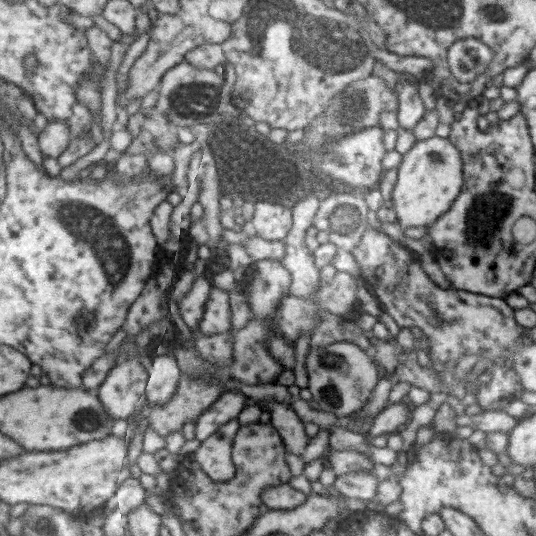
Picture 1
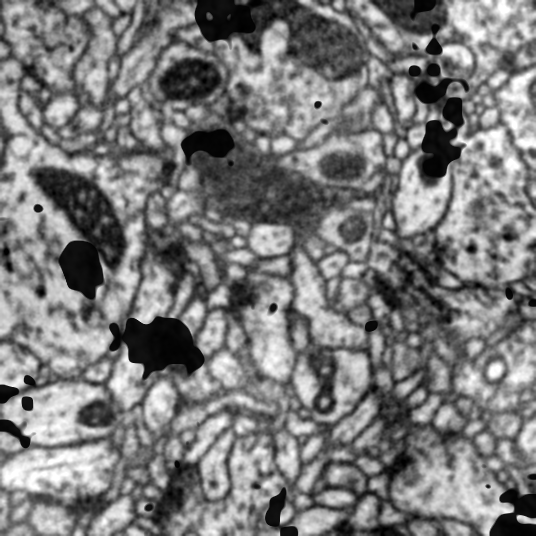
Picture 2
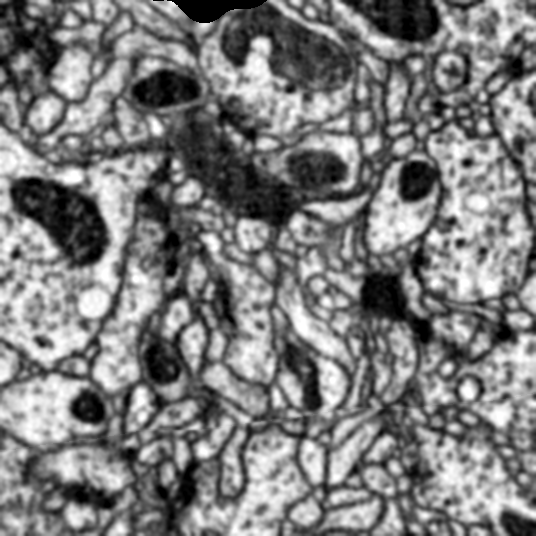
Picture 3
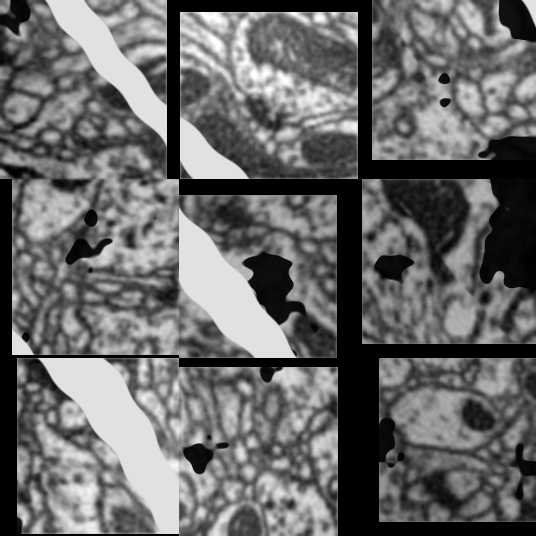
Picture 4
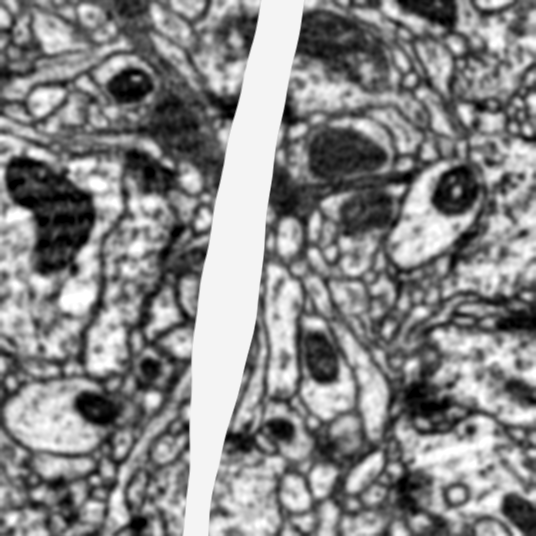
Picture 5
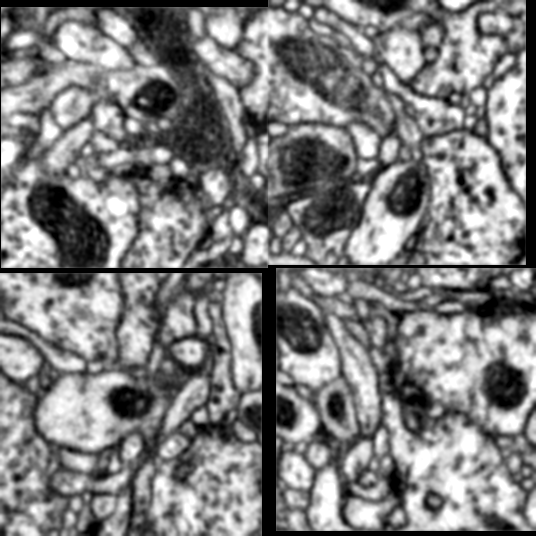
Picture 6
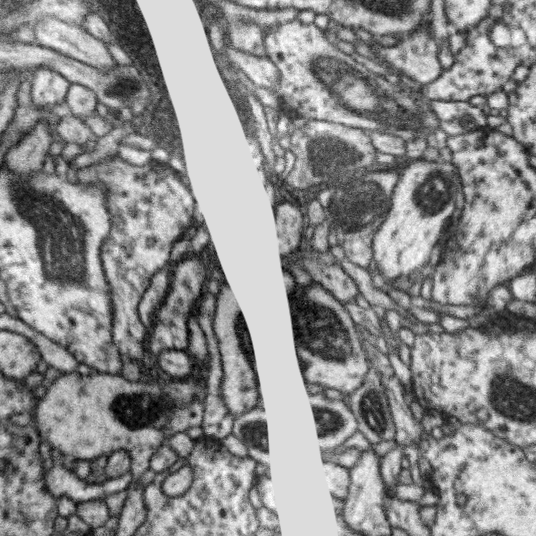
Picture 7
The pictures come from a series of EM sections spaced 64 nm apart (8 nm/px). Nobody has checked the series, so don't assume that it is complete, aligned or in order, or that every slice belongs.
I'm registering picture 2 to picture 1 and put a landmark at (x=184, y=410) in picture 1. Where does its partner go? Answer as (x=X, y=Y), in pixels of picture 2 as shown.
(x=183, y=425)

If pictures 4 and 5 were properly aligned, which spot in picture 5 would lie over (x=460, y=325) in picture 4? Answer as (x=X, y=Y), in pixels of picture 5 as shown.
(x=80, y=300)

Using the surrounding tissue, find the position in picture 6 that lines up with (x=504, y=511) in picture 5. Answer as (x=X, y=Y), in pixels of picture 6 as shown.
(x=478, y=523)

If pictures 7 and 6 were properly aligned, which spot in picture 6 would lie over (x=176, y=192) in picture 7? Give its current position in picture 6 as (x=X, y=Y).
(x=196, y=206)

